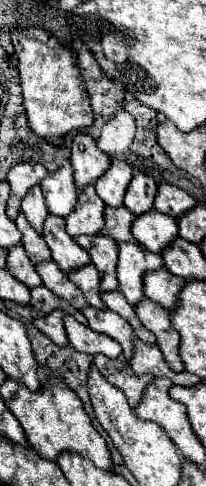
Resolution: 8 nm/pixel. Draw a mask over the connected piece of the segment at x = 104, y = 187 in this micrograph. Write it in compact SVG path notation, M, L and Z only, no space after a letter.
M112 159L110 169L94 183L98 197L108 205L108 207L118 207L124 201L128 183L132 179L132 169L126 161Z

